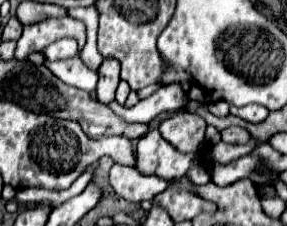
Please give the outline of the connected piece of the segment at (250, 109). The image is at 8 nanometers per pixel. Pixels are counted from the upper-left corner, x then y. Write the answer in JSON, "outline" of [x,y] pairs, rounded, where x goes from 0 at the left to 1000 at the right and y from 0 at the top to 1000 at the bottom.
{"outline":[[[875,460],[861,478],[826,478],[822,469],[801,465],[801,504],[819,504],[861,540],[909,540],[937,496],[923,487],[923,473]]]}

